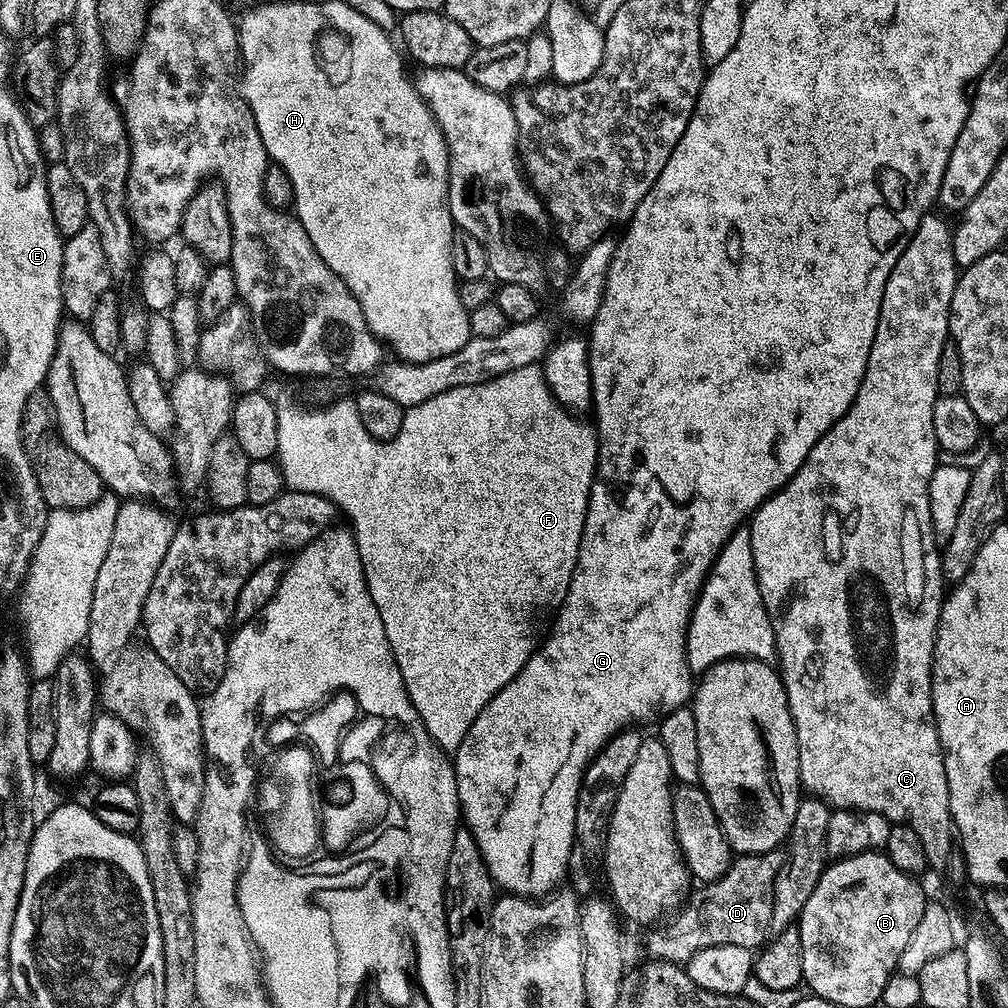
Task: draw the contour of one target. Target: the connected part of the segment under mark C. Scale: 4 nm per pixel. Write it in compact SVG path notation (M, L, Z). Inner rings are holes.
M929 214L922 218L922 222L918 222L918 230L910 238L910 242L906 246L906 250L902 250L902 254L898 258L898 262L894 266L894 270L890 274L890 278L886 282L886 290L882 294L882 306L880 307L880 317L878 318L878 330L874 334L874 342L870 350L870 358L866 366L866 374L862 378L862 386L858 390L858 394L854 398L854 402L850 406L850 410L837 422L830 430L824 435L823 438L815 444L810 450L810 454L806 458L806 462L802 462L802 466L796 473L788 479L787 484L784 485L780 491L774 495L769 496L759 508L756 509L754 515L750 520L750 527L752 533L750 534L750 542L752 543L752 557L754 558L754 570L756 571L756 581L758 582L758 590L762 594L762 602L766 606L766 614L772 623L772 629L776 635L776 656L779 671L784 678L784 689L788 695L788 705L792 711L792 721L796 727L796 741L798 742L798 766L800 767L800 783L805 793L811 794L815 799L824 801L825 804L831 806L836 810L859 810L861 812L877 812L885 816L892 824L908 824L910 830L914 830L914 834L918 834L918 838L922 838L922 850L926 850L926 858L928 859L928 868L934 870L944 870L947 866L948 855L951 854L951 848L954 843L954 825L952 823L952 815L950 814L950 790L946 782L946 766L944 765L944 750L940 747L940 736L936 733L936 716L932 713L932 655L934 654L934 646L936 645L936 627L940 621L940 606L944 603L946 595L946 581L940 570L940 552L936 542L936 536L932 532L932 523L930 522L930 498L928 497L928 487L930 486L930 478L934 474L936 465L938 463L938 445L936 443L936 435L934 434L934 402L937 398L936 379L938 378L938 358L942 354L944 345L949 343L950 333L948 331L948 307L952 301L952 295L956 289L956 281L958 279L958 265L954 254L952 253L952 233L953 229L948 228L948 224L940 216Z

